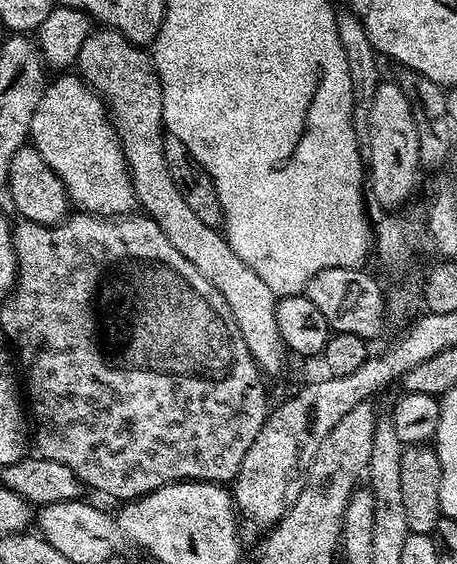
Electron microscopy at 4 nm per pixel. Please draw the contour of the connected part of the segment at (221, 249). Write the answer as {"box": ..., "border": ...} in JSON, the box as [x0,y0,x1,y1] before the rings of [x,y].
{"box":[77,27,289,377],"border":[[[100,27],[92,31],[89,38],[85,38],[77,61],[77,72],[98,92],[103,103],[107,105],[108,117],[123,147],[138,207],[155,220],[157,226],[161,226],[165,238],[169,238],[174,248],[184,258],[189,258],[189,262],[197,266],[198,272],[218,290],[221,298],[229,302],[229,310],[233,310],[237,330],[241,330],[241,338],[245,338],[245,346],[249,346],[249,354],[253,354],[256,364],[268,377],[275,376],[283,368],[283,359],[288,359],[289,356],[283,345],[283,332],[279,328],[279,315],[275,309],[277,298],[273,290],[269,290],[269,286],[265,286],[265,282],[253,270],[249,270],[249,266],[245,266],[245,262],[241,262],[237,254],[233,254],[233,248],[229,246],[226,235],[218,227],[201,222],[201,218],[197,218],[197,214],[193,214],[191,207],[185,203],[185,198],[181,198],[181,190],[177,190],[173,177],[169,175],[169,166],[165,163],[161,82],[155,72],[152,57],[148,53],[146,56],[143,52],[146,51],[140,45],[129,42],[129,38],[125,38],[119,32],[114,32],[112,28]]]}

